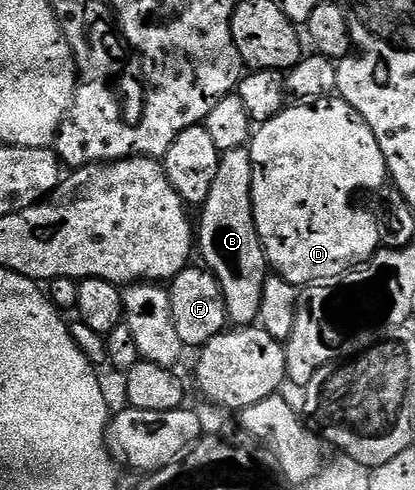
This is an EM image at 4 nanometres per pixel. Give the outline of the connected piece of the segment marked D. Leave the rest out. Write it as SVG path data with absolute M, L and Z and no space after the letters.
M331 97L326 101L315 101L310 105L295 105L299 107L284 106L283 111L277 117L269 121L258 124L257 130L252 134L249 144L251 152L251 164L253 165L253 185L251 186L251 204L253 205L253 217L257 225L257 233L263 242L263 248L267 254L267 262L270 270L276 275L280 275L285 281L289 281L300 289L321 283L329 279L335 279L339 275L344 275L352 267L359 267L366 263L376 251L380 250L381 240L379 237L379 220L367 211L358 211L351 204L351 198L358 191L375 191L384 182L388 182L387 162L381 153L381 145L377 145L377 137L373 129L341 97Z

